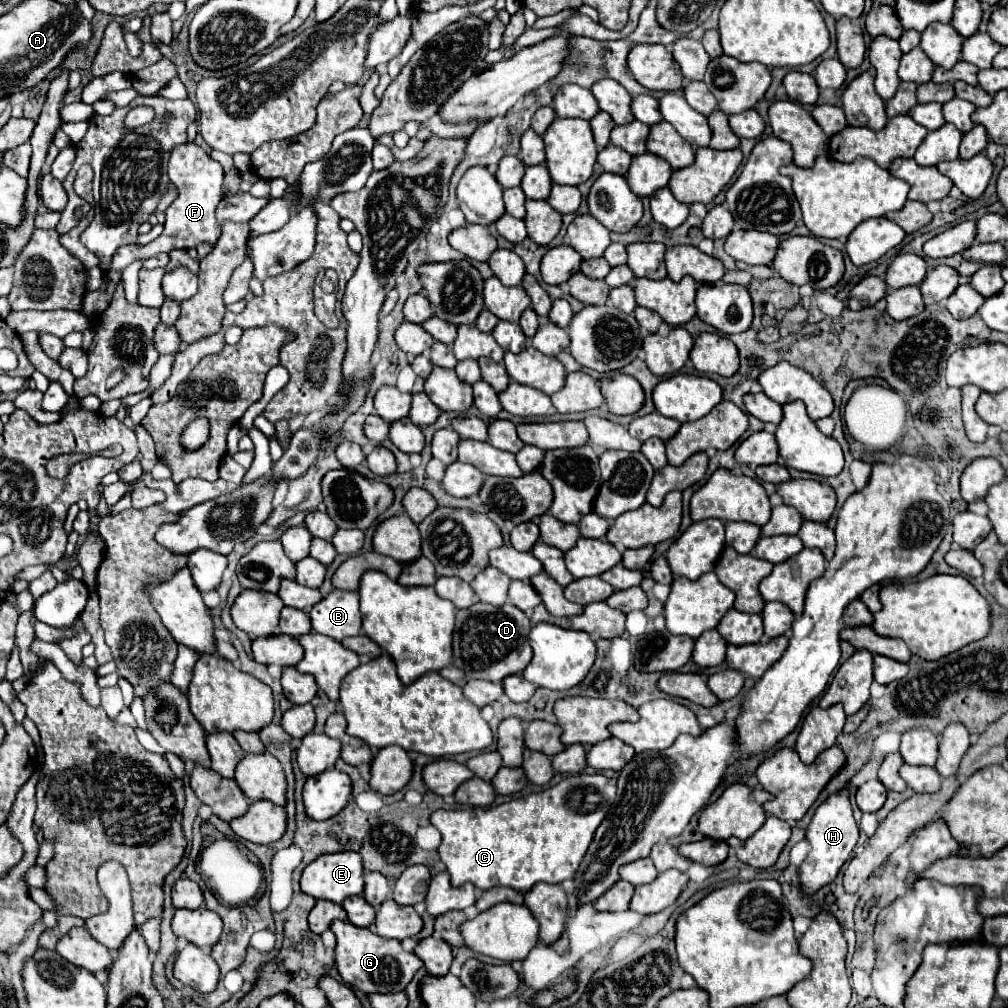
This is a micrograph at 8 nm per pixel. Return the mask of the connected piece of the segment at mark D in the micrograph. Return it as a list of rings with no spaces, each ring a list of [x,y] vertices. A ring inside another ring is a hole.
[[[475,603],[467,609],[459,609],[453,635],[453,663],[467,675],[467,679],[503,681],[509,675],[521,673],[529,665],[533,657],[529,631],[531,621],[521,609],[511,603],[505,603],[501,607]]]

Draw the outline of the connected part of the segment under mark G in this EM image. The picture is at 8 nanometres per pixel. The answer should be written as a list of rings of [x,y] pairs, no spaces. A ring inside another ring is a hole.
[[[335,921],[331,931],[337,937],[335,947],[335,965],[341,979],[365,993],[397,993],[405,991],[413,975],[423,967],[423,961],[415,953],[403,951],[401,943],[395,939],[383,939],[371,929],[361,929],[349,921]]]

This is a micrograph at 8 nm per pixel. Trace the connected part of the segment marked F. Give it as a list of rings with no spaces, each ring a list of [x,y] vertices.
[[[185,143],[185,145],[175,147],[175,151],[171,153],[169,179],[177,185],[179,197],[165,211],[167,221],[165,221],[163,233],[145,247],[137,247],[137,245],[121,247],[113,255],[111,269],[123,271],[135,259],[147,259],[151,255],[169,253],[173,249],[191,249],[191,247],[197,247],[201,243],[209,243],[213,247],[219,241],[221,229],[219,229],[219,223],[215,219],[215,209],[217,209],[217,205],[223,197],[223,191],[221,191],[221,187],[223,187],[223,167],[217,161],[213,161],[199,145]]]

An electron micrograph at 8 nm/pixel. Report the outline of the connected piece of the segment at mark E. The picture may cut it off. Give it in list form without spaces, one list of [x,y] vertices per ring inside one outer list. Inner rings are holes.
[[[355,851],[321,855],[303,869],[301,891],[333,903],[363,893],[363,863]]]

